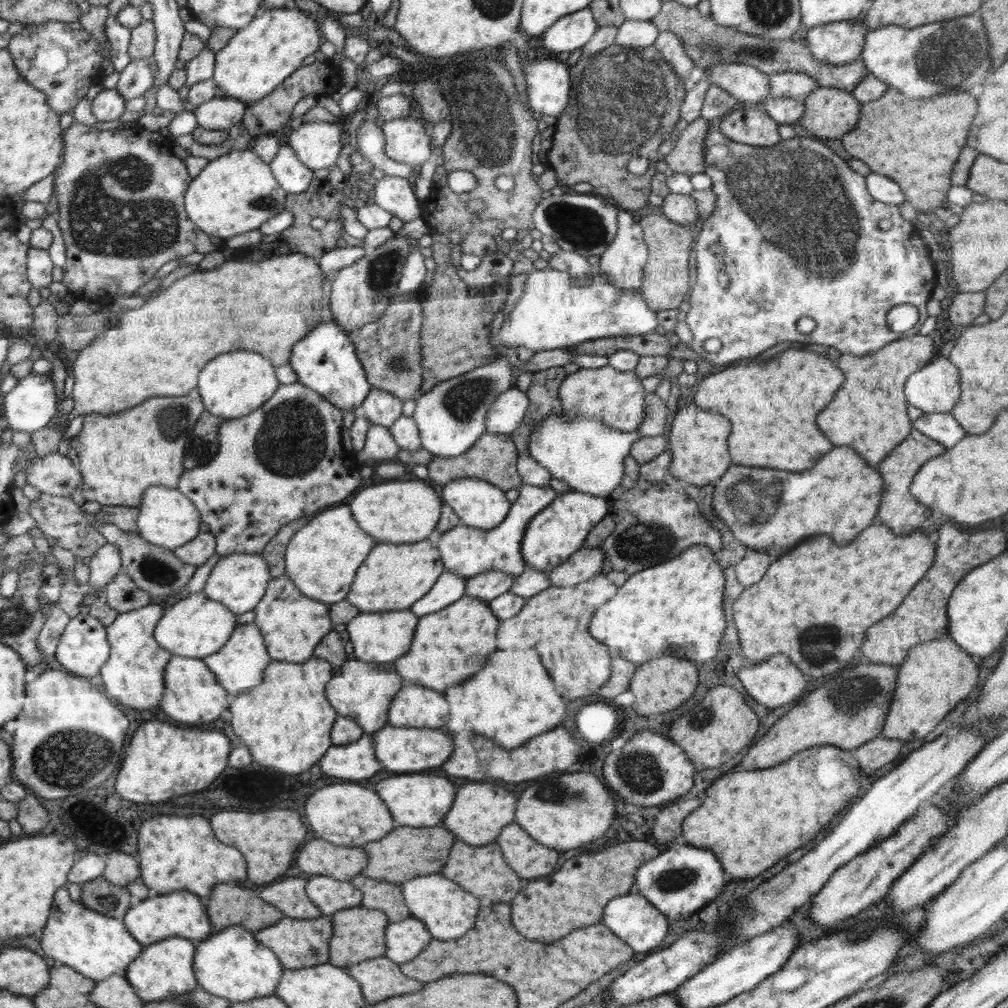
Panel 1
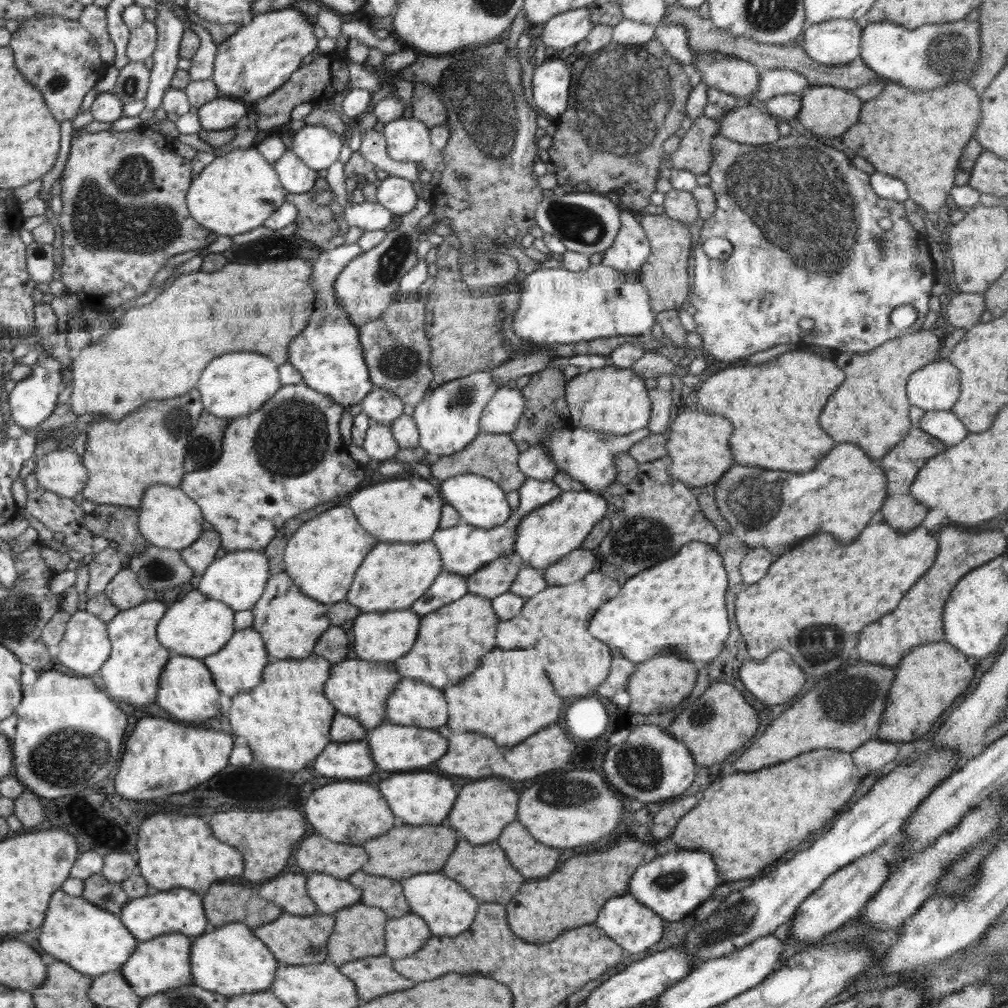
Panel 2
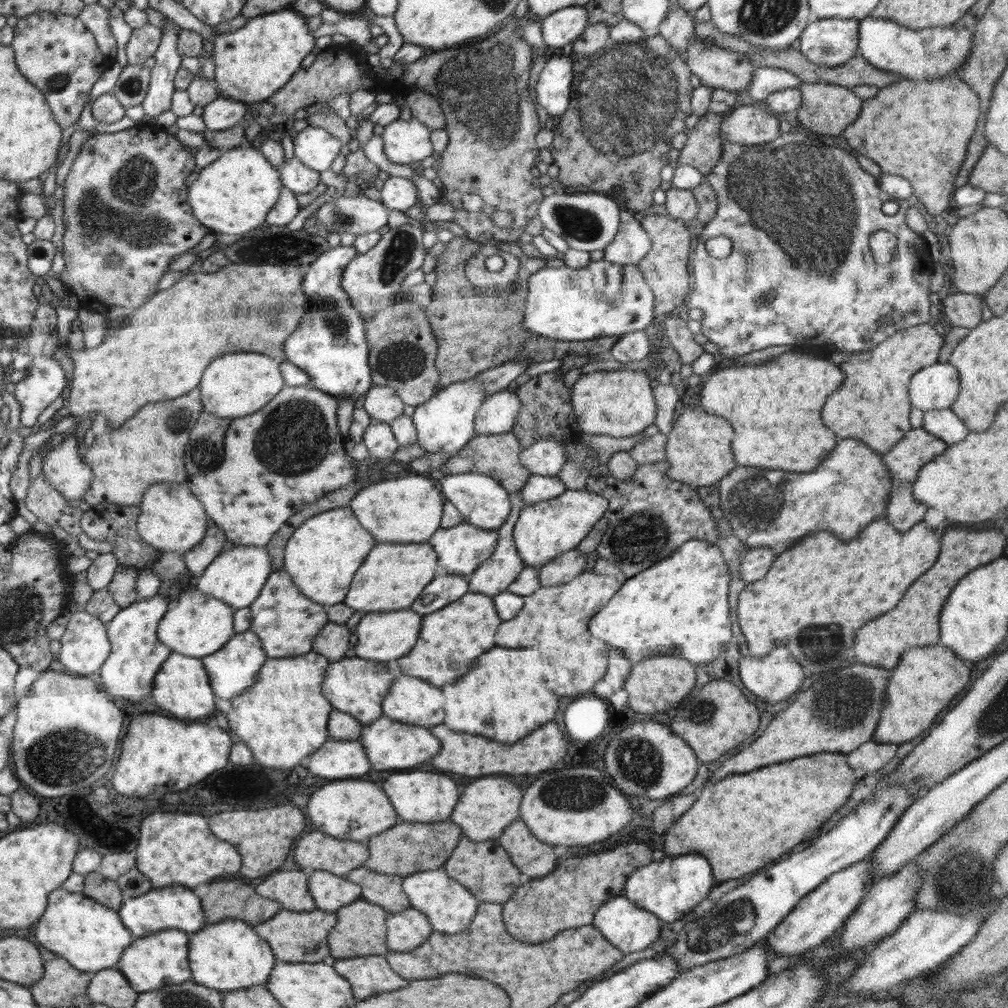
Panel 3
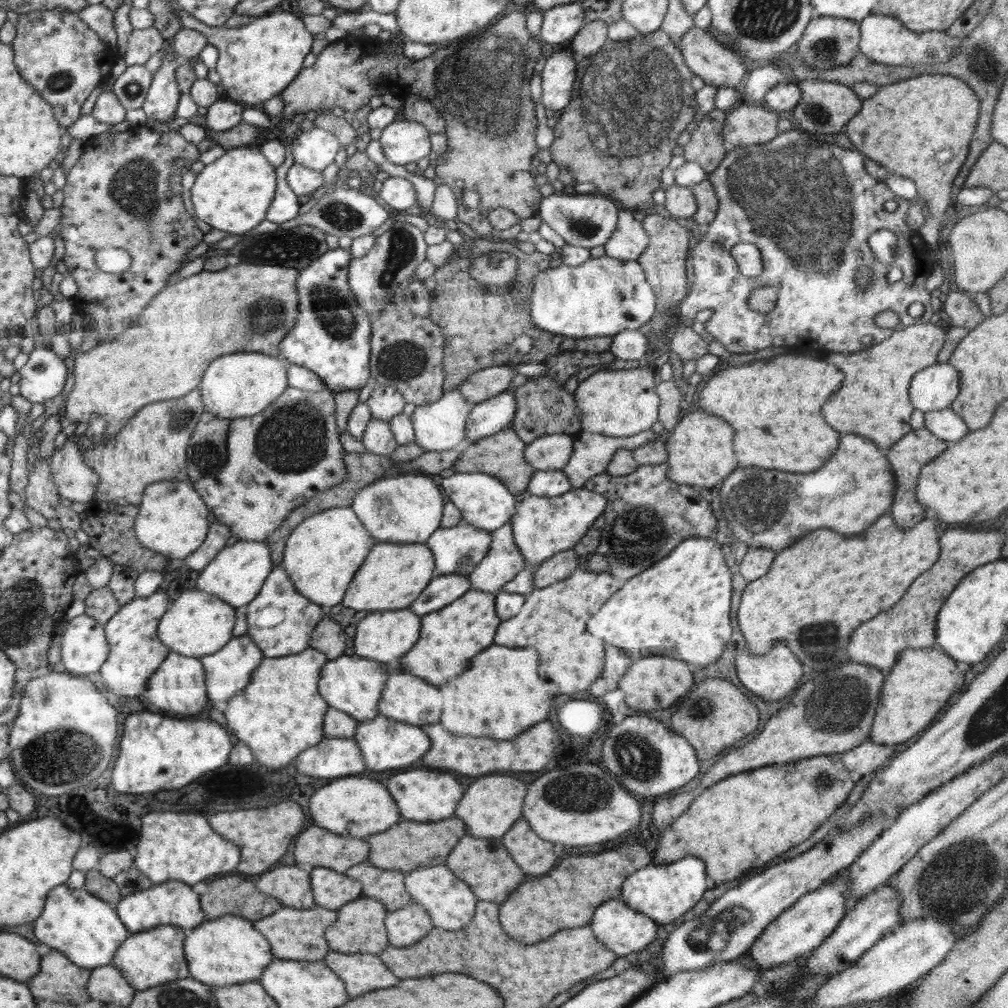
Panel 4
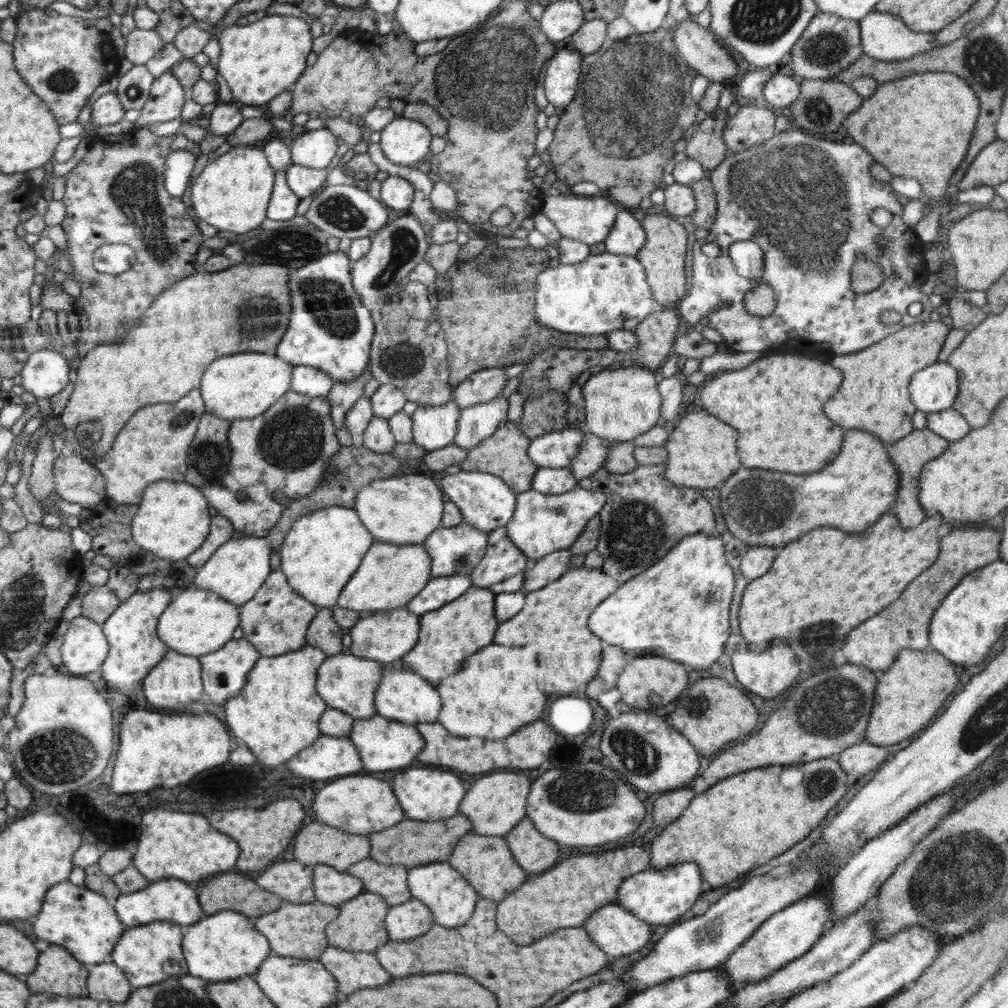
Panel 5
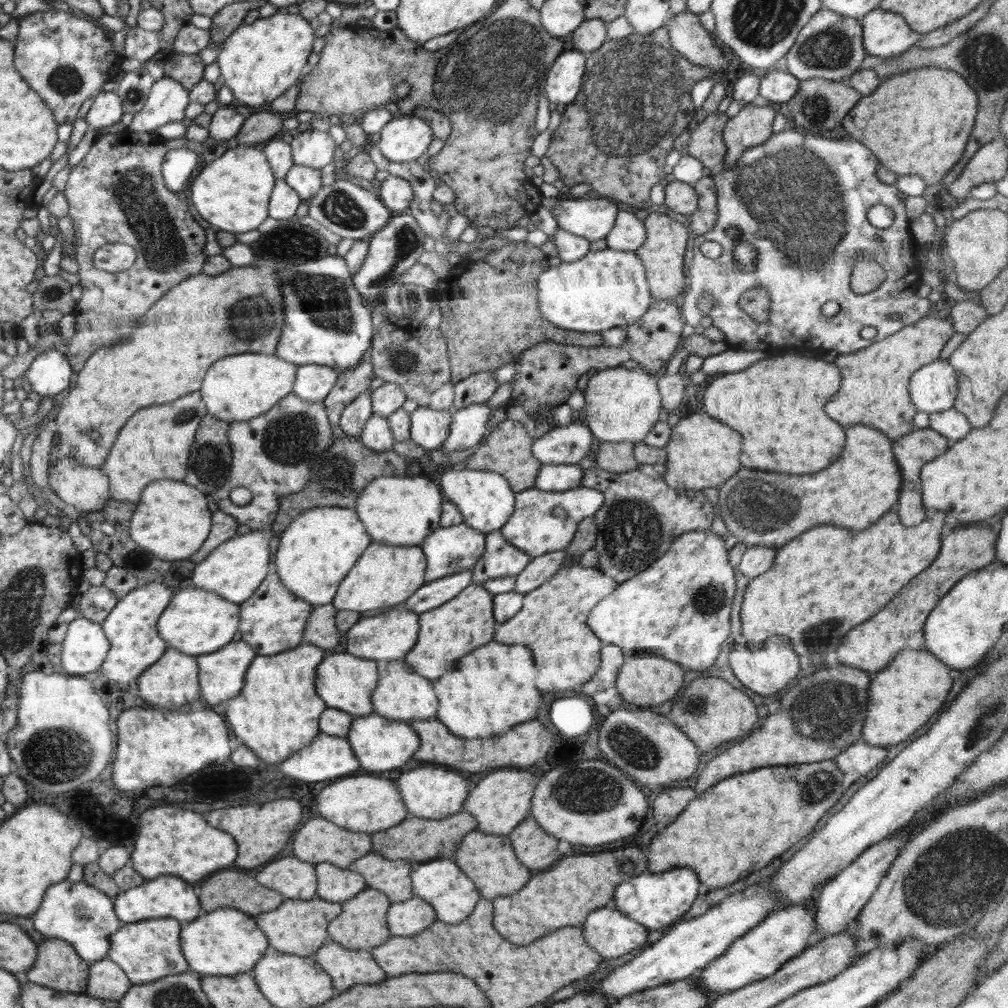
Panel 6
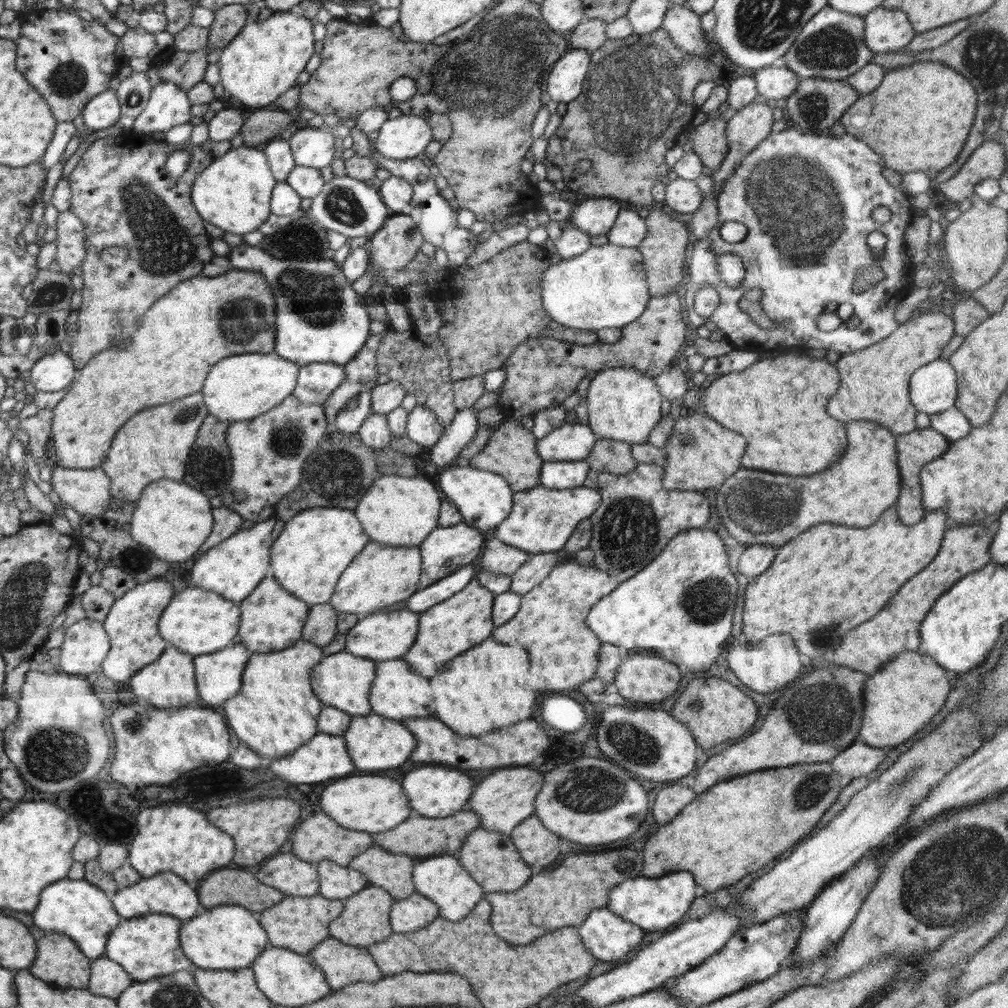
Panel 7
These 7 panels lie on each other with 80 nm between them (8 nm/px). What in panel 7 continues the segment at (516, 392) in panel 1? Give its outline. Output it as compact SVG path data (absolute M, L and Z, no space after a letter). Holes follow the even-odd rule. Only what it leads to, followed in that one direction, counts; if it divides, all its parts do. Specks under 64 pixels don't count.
M472 407L457 411L443 436L430 448L437 468L444 470L453 465L459 452L474 438L478 425L478 411Z

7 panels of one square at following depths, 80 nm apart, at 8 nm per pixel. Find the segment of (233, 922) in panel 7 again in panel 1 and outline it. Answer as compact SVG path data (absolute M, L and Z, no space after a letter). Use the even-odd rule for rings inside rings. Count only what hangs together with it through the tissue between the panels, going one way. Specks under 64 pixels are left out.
M240 925L225 928L218 934L212 933L208 938L199 941L195 953L194 969L199 987L220 998L227 998L231 1003L248 1002L276 994L277 986L284 973L284 966L275 951L271 947L264 946L250 930Z

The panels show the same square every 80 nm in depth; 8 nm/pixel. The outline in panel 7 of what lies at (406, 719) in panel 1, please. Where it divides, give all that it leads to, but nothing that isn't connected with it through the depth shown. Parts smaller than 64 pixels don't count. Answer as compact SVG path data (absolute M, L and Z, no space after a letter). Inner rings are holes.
M403 658L377 661L375 679L369 693L369 703L372 713L400 720L400 718L422 718L432 714L432 690L428 680L414 674L411 665Z

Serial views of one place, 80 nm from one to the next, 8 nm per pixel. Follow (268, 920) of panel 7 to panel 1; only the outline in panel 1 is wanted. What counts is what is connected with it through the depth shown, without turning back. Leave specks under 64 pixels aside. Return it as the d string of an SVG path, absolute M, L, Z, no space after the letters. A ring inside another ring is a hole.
M285 915L283 920L254 932L255 938L264 946L271 947L279 961L288 969L300 970L329 962L329 942L333 933L330 916L323 915L314 920L300 920Z

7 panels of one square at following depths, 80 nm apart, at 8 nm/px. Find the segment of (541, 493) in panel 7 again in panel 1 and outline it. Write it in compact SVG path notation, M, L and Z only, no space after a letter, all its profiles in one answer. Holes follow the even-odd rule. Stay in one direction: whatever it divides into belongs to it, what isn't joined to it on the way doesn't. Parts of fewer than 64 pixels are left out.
M574 490L558 495L528 523L521 542L524 564L538 571L552 571L584 546L588 533L608 514L605 497Z

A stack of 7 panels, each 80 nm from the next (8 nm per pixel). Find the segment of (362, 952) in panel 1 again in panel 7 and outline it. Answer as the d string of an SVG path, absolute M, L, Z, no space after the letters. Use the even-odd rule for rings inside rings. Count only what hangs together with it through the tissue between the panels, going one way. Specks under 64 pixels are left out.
M369 885L345 899L342 912L329 924L329 936L344 944L356 947L368 947L382 942L393 932L389 921L390 911L395 900L380 886Z

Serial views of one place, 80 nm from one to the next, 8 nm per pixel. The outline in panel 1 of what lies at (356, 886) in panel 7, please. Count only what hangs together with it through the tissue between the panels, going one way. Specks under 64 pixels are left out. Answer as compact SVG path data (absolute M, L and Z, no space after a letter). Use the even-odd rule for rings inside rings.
M311 876L307 881L306 893L326 916L336 911L360 906L363 892L351 882L339 881L330 876Z

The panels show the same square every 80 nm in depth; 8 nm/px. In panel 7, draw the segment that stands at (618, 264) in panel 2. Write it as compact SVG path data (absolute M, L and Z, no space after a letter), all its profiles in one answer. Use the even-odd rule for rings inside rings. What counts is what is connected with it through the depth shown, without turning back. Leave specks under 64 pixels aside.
M621 208L618 219L606 235L610 244L637 247L644 240L647 230L645 220L636 211Z

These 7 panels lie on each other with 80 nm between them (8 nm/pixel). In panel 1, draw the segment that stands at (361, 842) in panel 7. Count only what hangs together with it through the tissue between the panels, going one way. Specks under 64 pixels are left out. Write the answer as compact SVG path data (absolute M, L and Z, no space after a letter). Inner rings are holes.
M310 836L308 844L300 850L298 868L313 876L330 876L351 882L368 864L362 848L342 847L327 840Z

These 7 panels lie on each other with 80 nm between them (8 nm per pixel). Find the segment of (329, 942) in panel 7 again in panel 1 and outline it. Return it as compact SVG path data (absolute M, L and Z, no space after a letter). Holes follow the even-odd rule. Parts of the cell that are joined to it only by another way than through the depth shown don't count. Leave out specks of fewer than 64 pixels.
M386 957L365 960L345 970L360 983L366 1006L399 994L418 992L424 986L422 982L408 978L396 963Z

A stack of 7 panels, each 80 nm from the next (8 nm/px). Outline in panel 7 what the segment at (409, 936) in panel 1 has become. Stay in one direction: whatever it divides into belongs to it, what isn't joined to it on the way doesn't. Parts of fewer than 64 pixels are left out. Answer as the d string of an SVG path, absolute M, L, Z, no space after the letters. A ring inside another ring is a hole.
M414 893L404 900L395 901L390 911L394 934L416 932L439 916L439 906L430 898Z

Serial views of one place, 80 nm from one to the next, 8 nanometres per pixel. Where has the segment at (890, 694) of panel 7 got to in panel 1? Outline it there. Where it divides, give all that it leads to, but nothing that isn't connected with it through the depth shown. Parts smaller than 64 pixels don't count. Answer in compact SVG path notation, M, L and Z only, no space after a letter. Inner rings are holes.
M940 638L934 642L914 646L904 664L900 666L898 688L894 692L890 714L886 718L886 726L880 736L904 742L924 738L960 702L966 701L976 686L978 686L978 666L956 642Z

